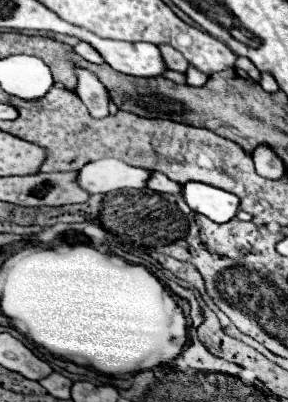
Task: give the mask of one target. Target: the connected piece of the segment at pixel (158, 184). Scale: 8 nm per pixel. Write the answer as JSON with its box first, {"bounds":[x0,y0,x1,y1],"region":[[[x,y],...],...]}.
{"bounds":[146,173,180,195],"region":[[[152,173],[150,179],[146,181],[146,187],[152,189],[152,191],[158,191],[158,193],[172,193],[172,195],[178,195],[180,193],[180,183],[170,181],[162,173]]]}

